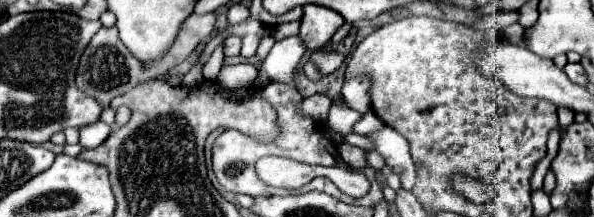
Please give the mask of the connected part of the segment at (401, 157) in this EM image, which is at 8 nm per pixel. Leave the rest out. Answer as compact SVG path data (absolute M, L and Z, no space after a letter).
M385 126L383 130L369 134L369 138L375 142L375 150L385 158L385 162L391 168L395 168L395 166L403 168L401 184L405 190L411 190L415 186L415 180L417 180L417 166L409 154L407 140L391 126Z

